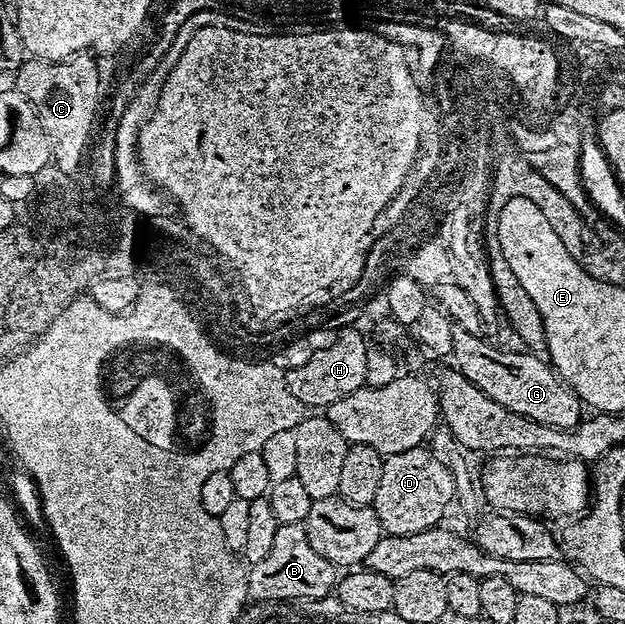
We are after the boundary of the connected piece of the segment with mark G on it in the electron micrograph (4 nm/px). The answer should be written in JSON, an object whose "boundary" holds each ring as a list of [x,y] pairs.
{"boundary":[[[454,324],[452,333],[454,340],[452,341],[451,359],[452,362],[455,361],[456,370],[463,373],[483,393],[487,393],[487,397],[491,397],[493,401],[498,402],[505,409],[518,413],[519,416],[528,417],[533,421],[538,421],[539,424],[551,425],[552,428],[571,429],[577,427],[581,422],[583,418],[581,400],[561,381],[556,370],[544,358],[539,359],[531,351],[518,351],[519,353],[501,351],[487,343],[484,336],[471,334],[457,324]]]}

